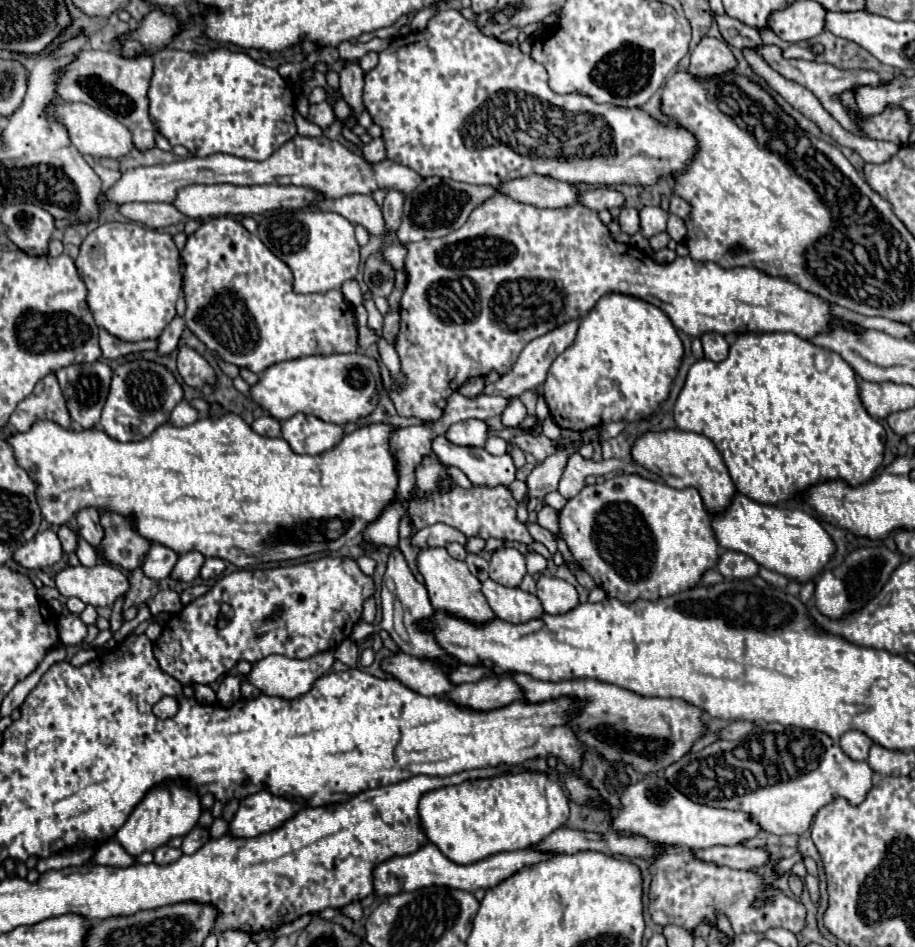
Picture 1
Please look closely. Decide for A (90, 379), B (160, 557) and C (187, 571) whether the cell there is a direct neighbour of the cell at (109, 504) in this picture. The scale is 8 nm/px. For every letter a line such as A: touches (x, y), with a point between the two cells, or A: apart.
A: touches (88, 427)
B: touches (165, 547)
C: touches (192, 551)

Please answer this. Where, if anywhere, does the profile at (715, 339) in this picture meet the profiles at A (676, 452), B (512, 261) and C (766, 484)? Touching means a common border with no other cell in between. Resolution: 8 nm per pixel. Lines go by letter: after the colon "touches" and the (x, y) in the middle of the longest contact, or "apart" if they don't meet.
A: apart
B: touches (714, 331)
C: touches (724, 359)

